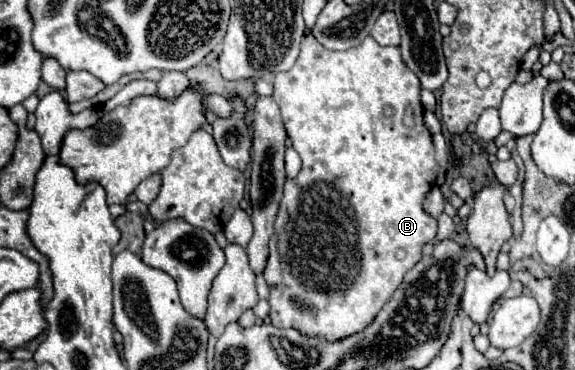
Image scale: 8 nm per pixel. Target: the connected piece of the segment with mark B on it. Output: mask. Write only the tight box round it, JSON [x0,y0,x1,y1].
[263,32,437,342]

